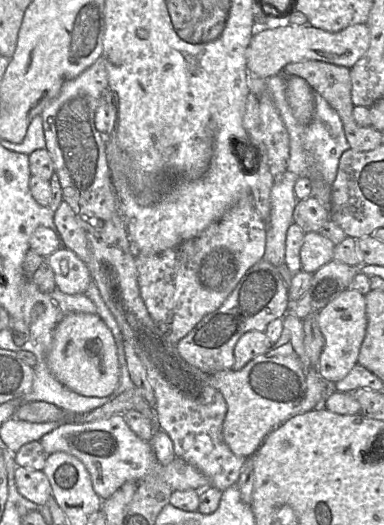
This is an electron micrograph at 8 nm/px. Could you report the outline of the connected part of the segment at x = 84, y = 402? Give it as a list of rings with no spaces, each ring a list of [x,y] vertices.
[[[47,358],[43,363],[37,363],[33,367],[34,381],[31,391],[22,396],[22,404],[30,402],[51,403],[72,416],[82,416],[103,405],[111,397],[87,397],[73,392],[59,382],[51,373]]]

